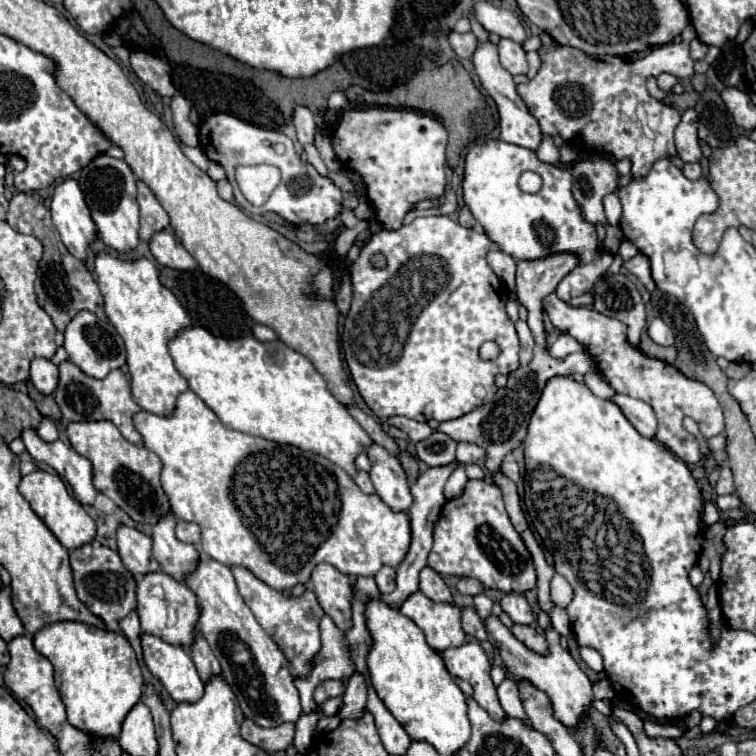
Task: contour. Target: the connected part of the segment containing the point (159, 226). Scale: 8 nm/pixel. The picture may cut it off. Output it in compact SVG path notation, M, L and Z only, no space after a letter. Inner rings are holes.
M137 180L137 202L139 202L139 212L141 212L139 236L141 240L149 242L155 230L165 230L169 226L169 216L143 180Z

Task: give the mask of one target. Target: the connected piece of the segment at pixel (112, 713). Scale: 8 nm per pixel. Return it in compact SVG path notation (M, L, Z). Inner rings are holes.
M55 622L51 626L45 626L33 636L33 644L35 650L43 654L55 668L55 686L67 708L69 724L85 734L117 740L125 716L143 696L143 674L131 644L119 632L99 630L83 622Z

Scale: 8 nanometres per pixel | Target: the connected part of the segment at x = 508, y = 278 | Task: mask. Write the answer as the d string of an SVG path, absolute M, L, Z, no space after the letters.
M491 250L487 254L487 264L505 282L509 290L515 288L515 260L509 254L505 254L503 250Z

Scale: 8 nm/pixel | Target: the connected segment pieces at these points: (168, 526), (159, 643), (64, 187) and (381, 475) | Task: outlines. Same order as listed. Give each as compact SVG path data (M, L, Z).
M173 512L163 514L155 524L153 524L153 558L161 564L161 570L173 576L175 580L183 580L183 570L199 558L199 552L195 546L185 544L177 540L175 536L175 516Z
M141 634L141 648L147 668L175 702L197 702L203 696L205 684L183 646L167 644L153 634Z
M65 178L55 186L51 196L51 216L63 244L75 258L87 256L87 246L95 240L97 228L85 204L83 192L73 178Z
M371 444L365 448L365 452L371 460L369 476L373 480L375 492L393 510L409 510L411 492L399 460L381 444Z

